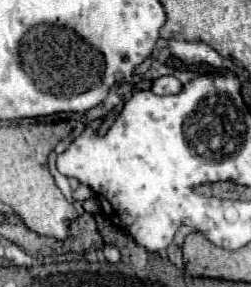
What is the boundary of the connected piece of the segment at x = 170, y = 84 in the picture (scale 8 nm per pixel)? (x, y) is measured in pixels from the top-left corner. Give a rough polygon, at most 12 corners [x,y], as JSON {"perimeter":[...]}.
{"perimeter":[[155,79],[151,91],[157,95],[175,95],[183,91],[179,79]]}

